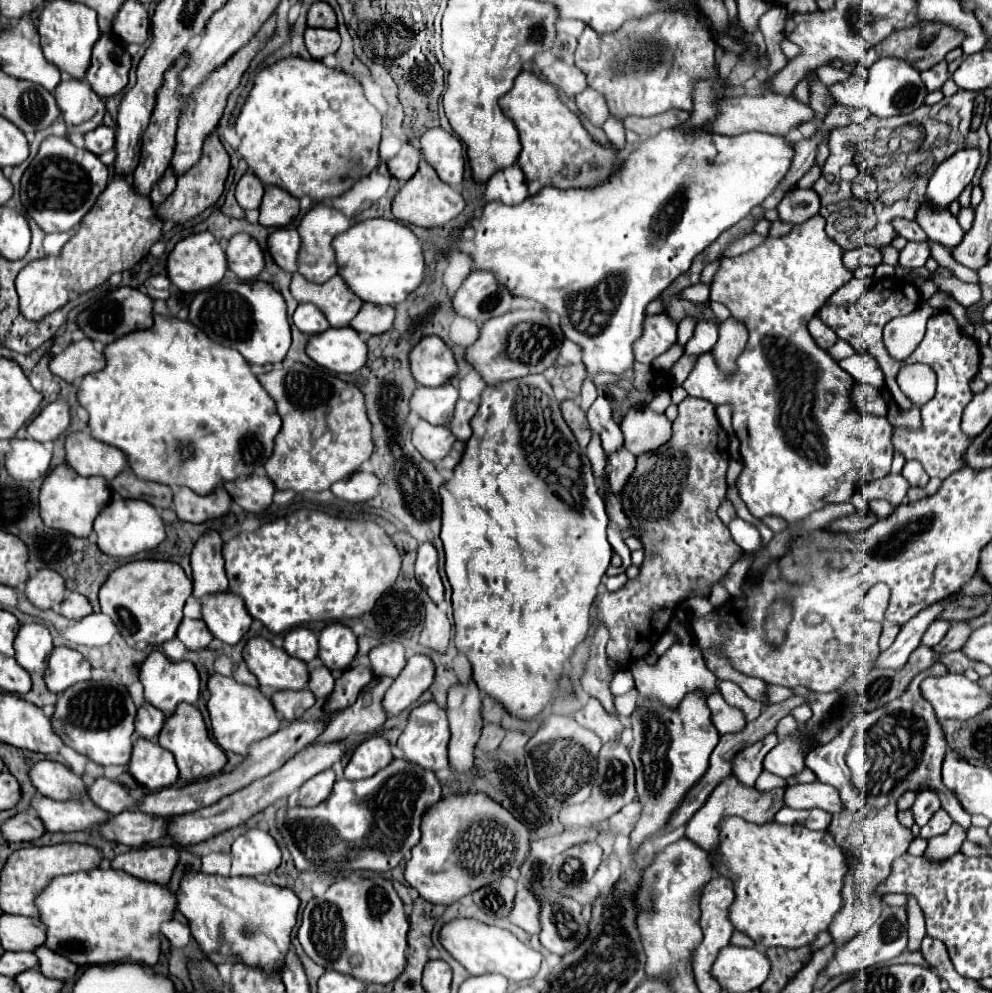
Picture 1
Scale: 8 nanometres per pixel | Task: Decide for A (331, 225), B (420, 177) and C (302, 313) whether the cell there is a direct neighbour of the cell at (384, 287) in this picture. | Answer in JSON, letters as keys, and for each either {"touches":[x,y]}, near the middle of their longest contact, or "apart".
{"A":{"touches":[334,250]},"B":{"touches":[402,222]},"C":"apart"}

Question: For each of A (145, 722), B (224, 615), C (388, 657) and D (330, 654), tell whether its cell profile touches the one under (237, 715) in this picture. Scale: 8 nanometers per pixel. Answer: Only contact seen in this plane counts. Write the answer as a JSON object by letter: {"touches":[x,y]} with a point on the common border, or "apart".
{"A":"apart","B":"apart","C":"apart","D":"apart"}

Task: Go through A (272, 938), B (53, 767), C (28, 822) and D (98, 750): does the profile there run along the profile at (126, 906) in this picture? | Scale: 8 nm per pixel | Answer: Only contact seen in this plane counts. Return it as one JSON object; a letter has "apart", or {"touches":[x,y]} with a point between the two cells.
{"A":{"touches":[176,900]},"B":"apart","C":"apart","D":"apart"}

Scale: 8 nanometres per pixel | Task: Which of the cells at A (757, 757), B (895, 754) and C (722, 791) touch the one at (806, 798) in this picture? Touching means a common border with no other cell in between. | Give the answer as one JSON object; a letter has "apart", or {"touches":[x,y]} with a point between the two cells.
{"A":"apart","B":{"touches":[836,790]},"C":{"touches":[783,797]}}

